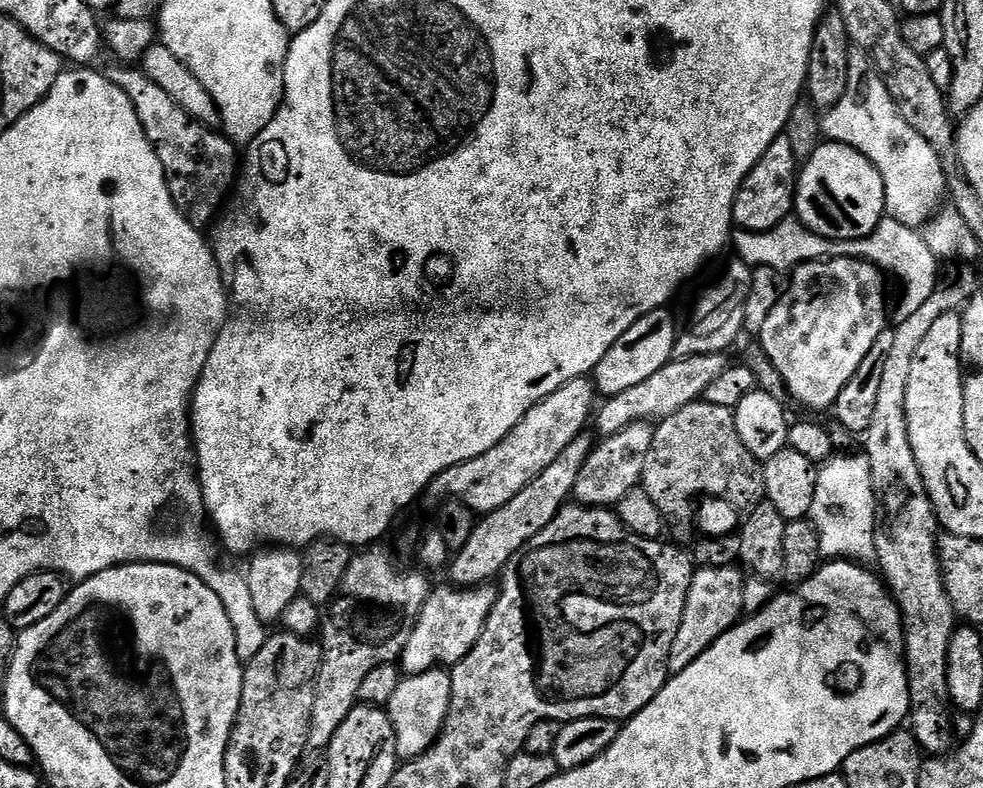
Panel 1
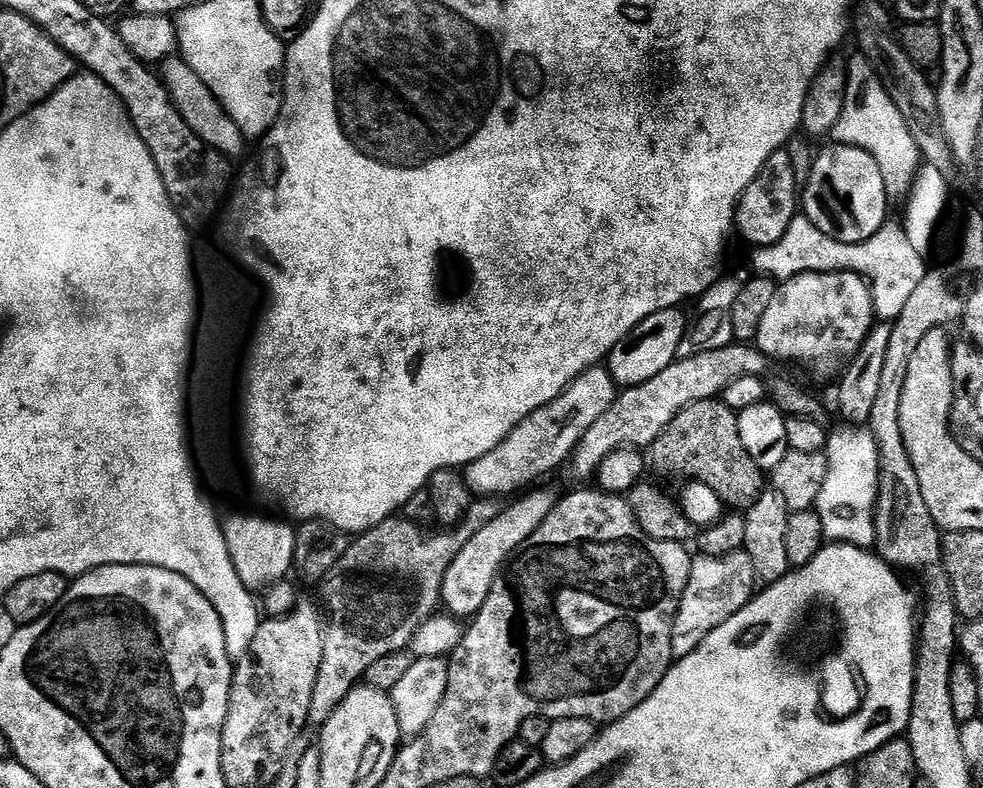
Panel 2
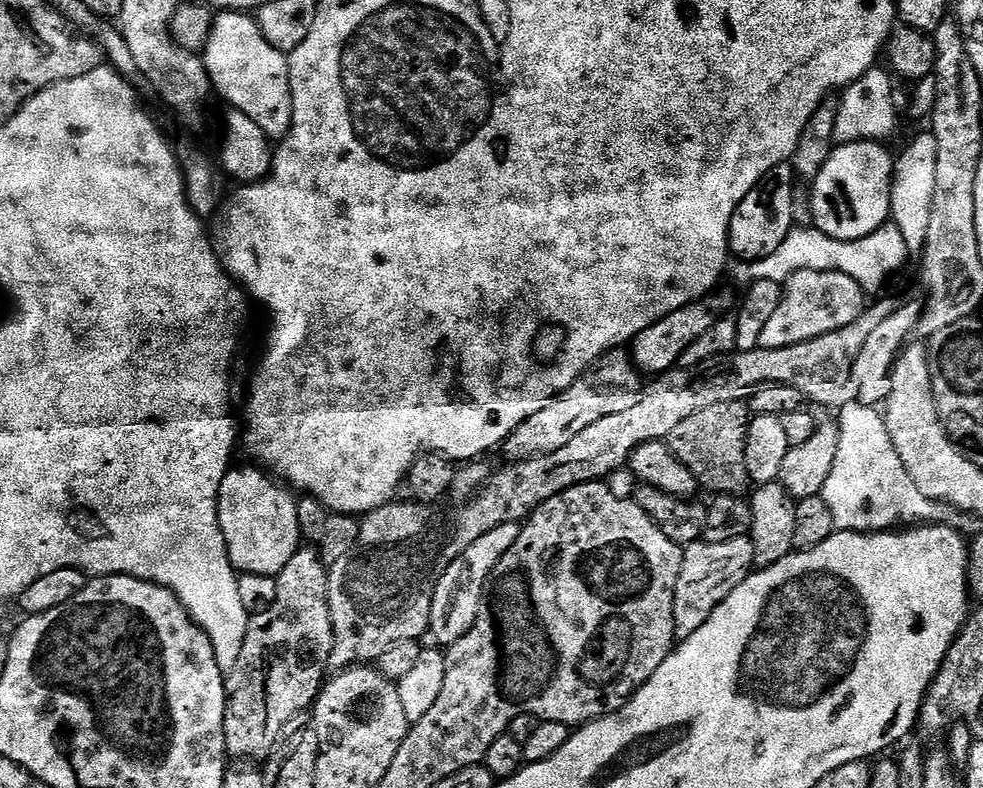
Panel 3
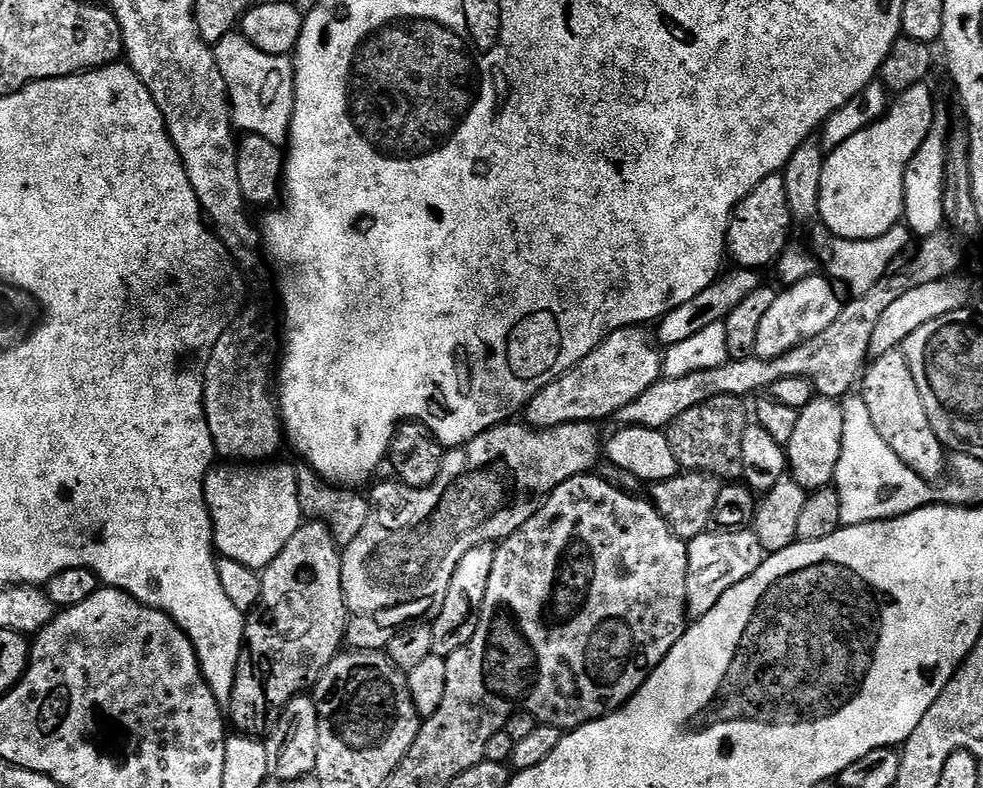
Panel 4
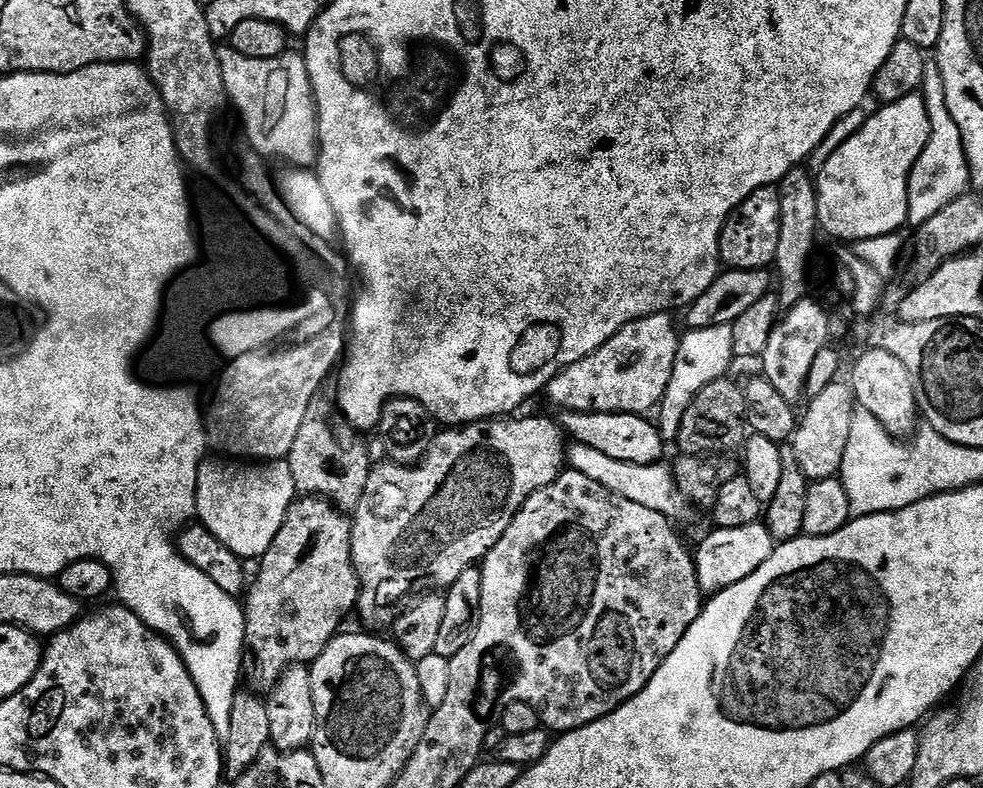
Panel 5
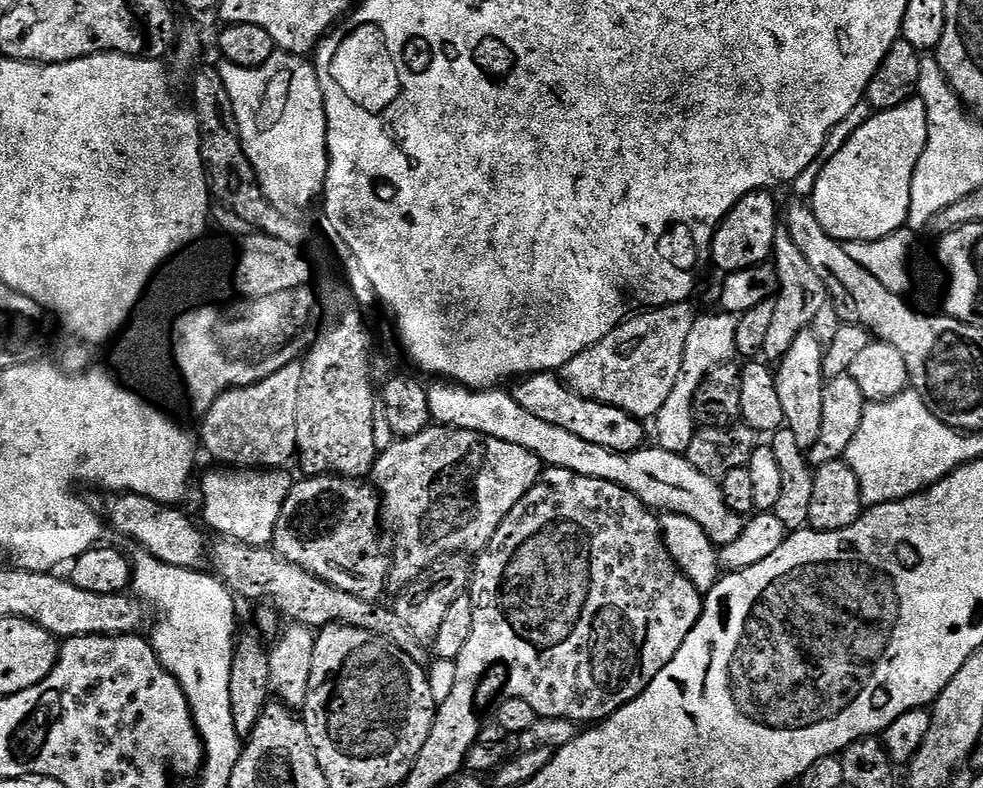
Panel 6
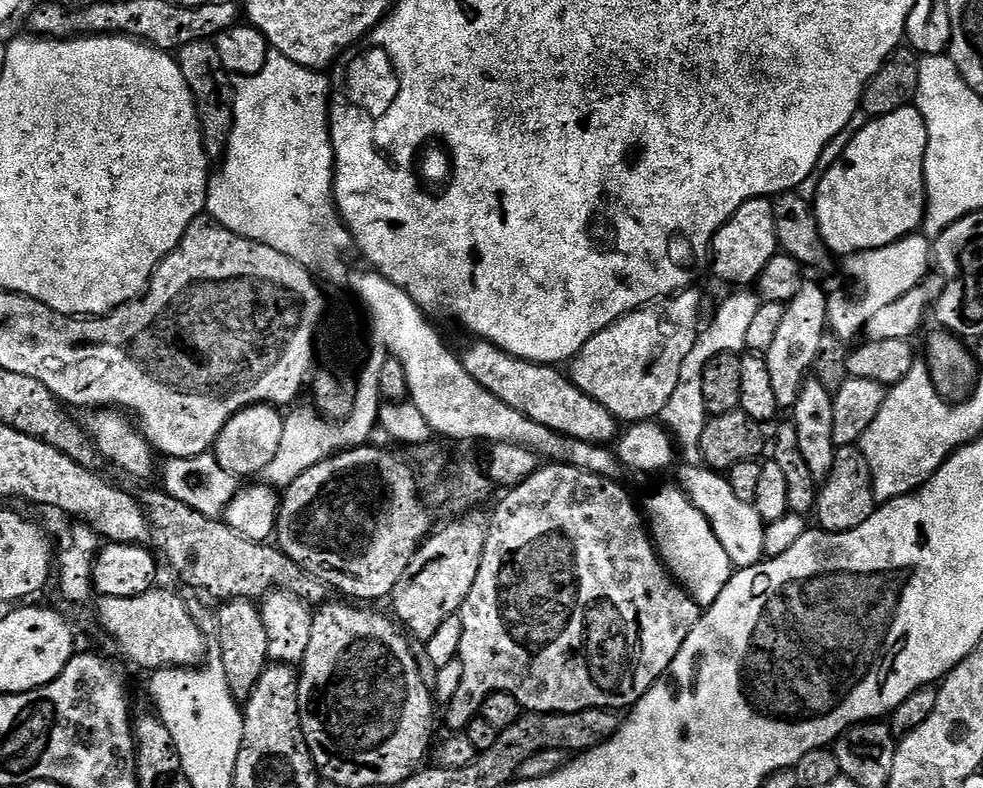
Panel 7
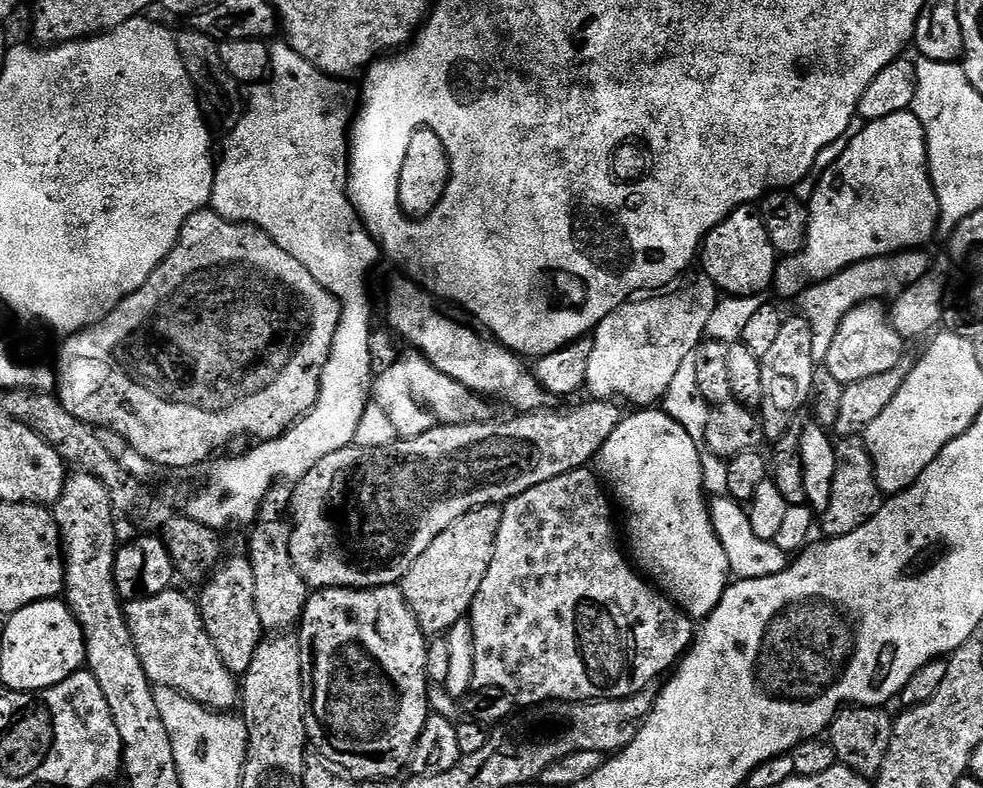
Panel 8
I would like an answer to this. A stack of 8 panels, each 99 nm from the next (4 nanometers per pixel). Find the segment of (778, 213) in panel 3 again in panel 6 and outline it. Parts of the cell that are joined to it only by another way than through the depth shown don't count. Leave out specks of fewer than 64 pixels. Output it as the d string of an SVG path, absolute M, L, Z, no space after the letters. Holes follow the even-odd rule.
M771 191L751 192L746 194L731 208L716 227L712 239L712 254L710 257L713 265L721 268L721 273L741 272L747 268L763 265L764 260L773 255L776 247L776 229L778 227L778 208Z

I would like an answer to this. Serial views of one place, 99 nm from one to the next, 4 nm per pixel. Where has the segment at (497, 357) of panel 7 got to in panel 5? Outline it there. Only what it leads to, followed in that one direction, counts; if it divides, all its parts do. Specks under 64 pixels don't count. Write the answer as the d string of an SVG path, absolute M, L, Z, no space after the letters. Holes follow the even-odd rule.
M561 411L558 423L575 443L590 446L618 458L618 462L634 462L638 466L658 464L665 459L666 442L660 437L659 427L643 415L634 412L566 412Z

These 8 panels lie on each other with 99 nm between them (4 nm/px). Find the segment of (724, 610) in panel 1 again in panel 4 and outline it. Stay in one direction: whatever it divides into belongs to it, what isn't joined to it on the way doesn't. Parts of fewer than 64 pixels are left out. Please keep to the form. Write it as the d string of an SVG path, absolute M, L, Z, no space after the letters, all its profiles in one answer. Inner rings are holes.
M709 530L698 538L687 541L688 577L686 578L686 602L689 617L699 618L710 614L718 606L718 598L726 594L738 582L750 578L754 570L766 559L764 548L758 542L755 531L722 532Z

